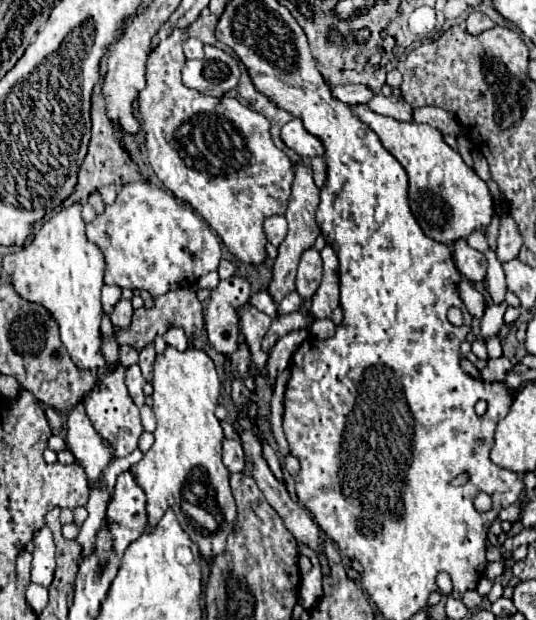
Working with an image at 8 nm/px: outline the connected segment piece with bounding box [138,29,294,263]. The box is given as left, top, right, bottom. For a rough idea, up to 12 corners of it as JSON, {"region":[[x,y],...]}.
{"region":[[182,29],[138,93],[150,167],[244,263],[292,161],[234,97],[184,87]]}

